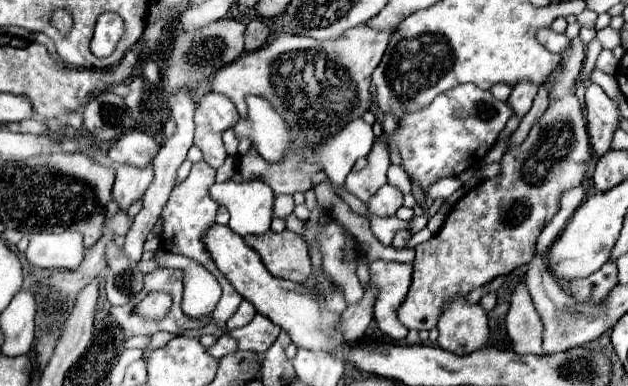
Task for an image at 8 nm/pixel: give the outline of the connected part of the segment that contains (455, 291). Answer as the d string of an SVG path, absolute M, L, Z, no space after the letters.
M575 37L571 47L561 55L559 71L553 75L549 107L533 125L527 139L507 149L499 161L499 175L481 181L453 205L441 231L435 235L435 243L415 247L413 283L409 297L399 309L399 321L407 329L433 329L445 303L527 265L535 255L535 241L541 229L559 211L561 195L583 183L593 159L591 145L587 145L581 103L575 95L583 59L583 43Z

